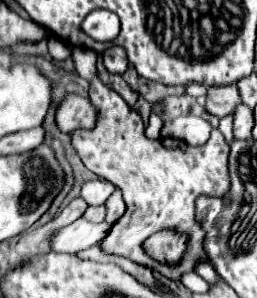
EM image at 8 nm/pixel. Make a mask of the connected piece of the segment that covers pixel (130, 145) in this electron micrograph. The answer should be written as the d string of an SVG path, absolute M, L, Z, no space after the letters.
M76 48L72 52L72 59L78 75L90 82L89 98L96 108L96 124L94 128L76 128L70 138L80 160L87 169L96 175L118 186L122 190L126 204L126 212L120 220L114 222L110 232L96 244L106 254L124 256L136 264L148 266L154 272L170 280L180 280L182 274L194 268L168 268L156 260L150 260L140 244L146 236L154 234L162 228L178 228L186 230L194 236L194 266L198 262L208 262L204 252L206 232L194 220L194 200L198 194L210 194L224 198L230 190L230 174L228 174L228 150L230 144L224 140L220 130L212 130L212 136L202 146L188 146L174 138L158 138L148 140L144 136L142 118L116 94L112 88L104 86L96 78L96 62L98 54L94 50Z

